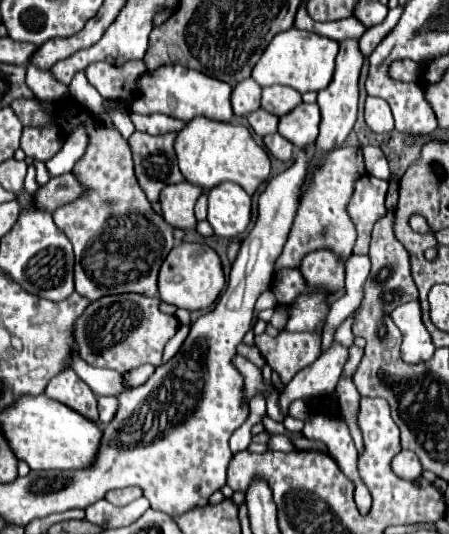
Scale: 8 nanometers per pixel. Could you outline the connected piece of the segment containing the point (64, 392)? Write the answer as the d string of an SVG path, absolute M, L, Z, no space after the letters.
M66 366L60 376L54 376L46 386L46 396L54 398L76 412L82 412L90 420L98 420L98 396L88 388L78 374Z

